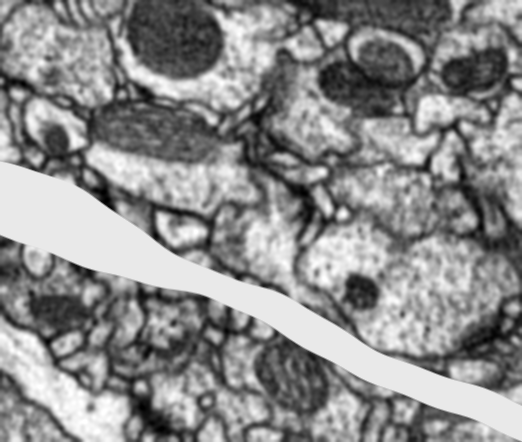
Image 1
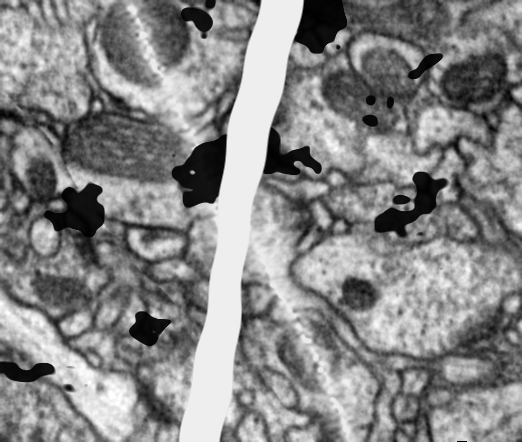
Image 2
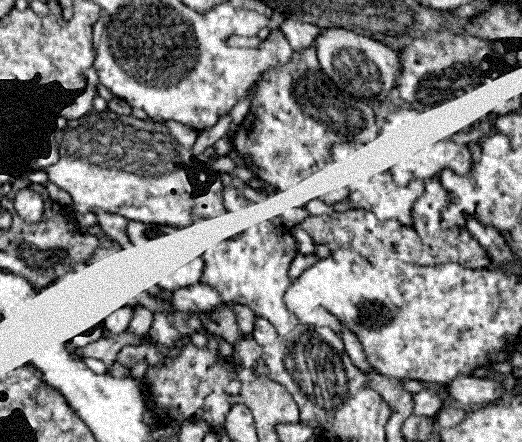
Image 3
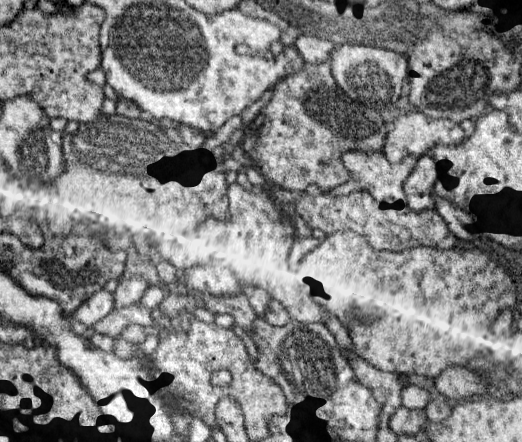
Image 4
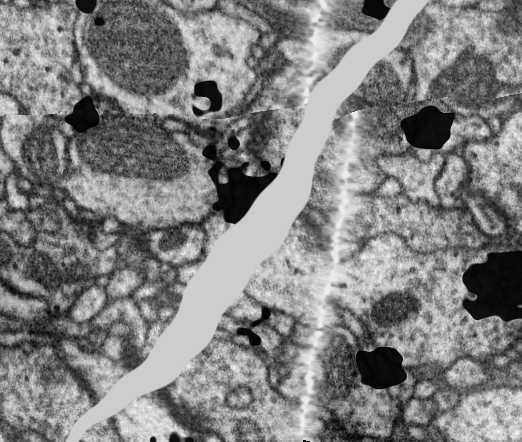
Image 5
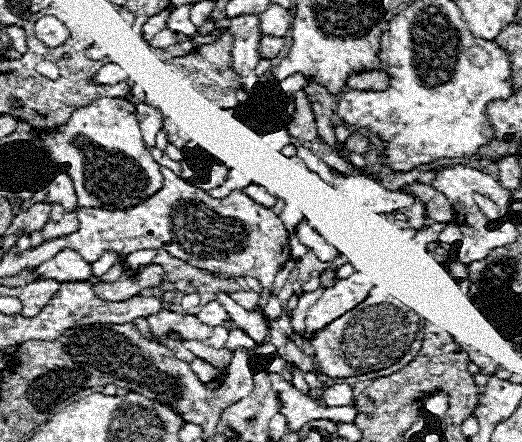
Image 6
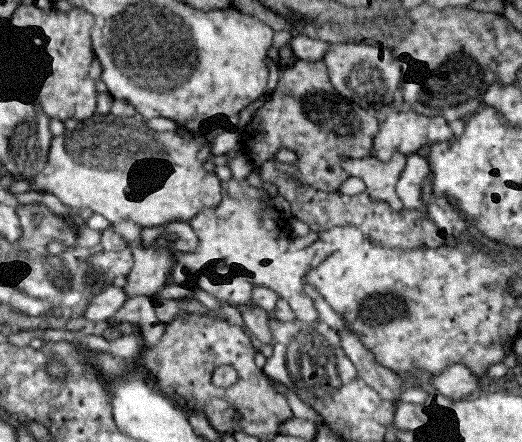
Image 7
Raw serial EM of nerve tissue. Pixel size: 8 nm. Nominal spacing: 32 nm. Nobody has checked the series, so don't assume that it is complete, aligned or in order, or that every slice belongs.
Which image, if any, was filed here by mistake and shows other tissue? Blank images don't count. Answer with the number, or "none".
6

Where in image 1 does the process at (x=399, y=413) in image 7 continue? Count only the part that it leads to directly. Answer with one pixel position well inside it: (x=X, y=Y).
(x=395, y=437)

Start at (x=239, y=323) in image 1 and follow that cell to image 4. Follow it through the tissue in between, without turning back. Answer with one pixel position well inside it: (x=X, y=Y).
(x=259, y=300)

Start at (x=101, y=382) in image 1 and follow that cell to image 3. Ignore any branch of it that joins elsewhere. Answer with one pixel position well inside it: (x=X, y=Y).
(x=106, y=348)

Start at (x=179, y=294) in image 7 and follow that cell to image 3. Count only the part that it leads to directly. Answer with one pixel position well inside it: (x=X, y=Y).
(x=143, y=321)

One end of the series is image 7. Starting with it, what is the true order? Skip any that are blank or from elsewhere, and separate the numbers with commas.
7, 5, 4, 3, 2, 1

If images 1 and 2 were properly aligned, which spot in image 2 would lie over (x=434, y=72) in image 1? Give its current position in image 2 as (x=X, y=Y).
(x=435, y=81)

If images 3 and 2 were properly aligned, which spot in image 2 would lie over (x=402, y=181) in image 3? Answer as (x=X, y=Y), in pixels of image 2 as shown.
(x=420, y=149)

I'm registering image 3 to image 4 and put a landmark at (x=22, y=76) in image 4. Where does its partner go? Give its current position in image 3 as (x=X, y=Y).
(x=14, y=72)

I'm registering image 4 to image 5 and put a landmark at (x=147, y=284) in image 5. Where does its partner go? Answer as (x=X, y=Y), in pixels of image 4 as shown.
(x=158, y=288)

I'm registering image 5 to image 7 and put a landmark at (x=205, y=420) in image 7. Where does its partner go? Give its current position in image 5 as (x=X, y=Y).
(x=218, y=440)

